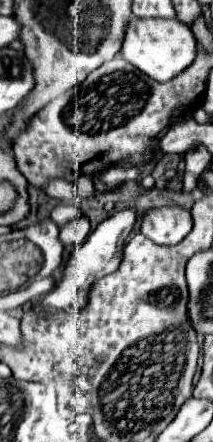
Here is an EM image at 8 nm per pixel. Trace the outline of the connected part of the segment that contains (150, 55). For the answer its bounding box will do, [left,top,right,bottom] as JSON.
[120,17,196,81]

